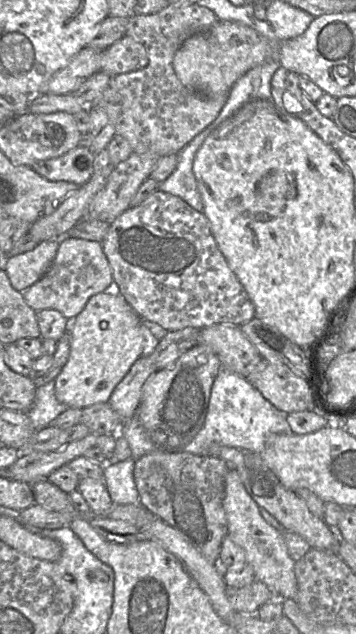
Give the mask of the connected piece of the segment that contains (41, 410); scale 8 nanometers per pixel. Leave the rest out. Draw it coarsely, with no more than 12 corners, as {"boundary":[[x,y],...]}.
{"boundary":[[52,380],[37,388],[25,413],[34,429],[48,427],[69,408]]}

